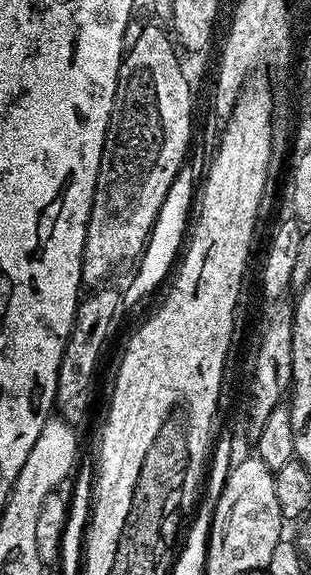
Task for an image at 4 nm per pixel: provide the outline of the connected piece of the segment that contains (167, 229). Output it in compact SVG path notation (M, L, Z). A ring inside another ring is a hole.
M181 171L176 175L175 181L165 195L165 203L161 207L155 225L151 229L151 237L147 240L147 246L143 248L143 252L138 258L137 266L139 265L139 270L132 275L127 290L125 288L122 290L121 301L124 306L137 304L142 297L149 296L163 280L166 282L177 258L180 256L181 246L184 244L185 234L189 229L189 214L193 209L193 198L197 193L197 181L195 185L194 175L187 172ZM187 212L189 212L188 217ZM167 272L169 272L168 277Z

